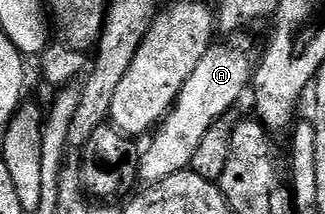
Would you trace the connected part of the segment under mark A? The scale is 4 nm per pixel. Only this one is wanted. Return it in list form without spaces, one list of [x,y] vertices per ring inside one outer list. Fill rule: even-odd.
[[[217,44],[210,48],[203,60],[199,60],[195,72],[191,72],[187,84],[183,84],[172,110],[165,115],[155,133],[148,139],[149,147],[145,146],[141,155],[140,181],[145,181],[145,184],[162,182],[167,180],[167,176],[190,169],[196,149],[208,130],[225,113],[232,111],[244,94],[246,97],[254,69],[255,58],[241,46]]]

